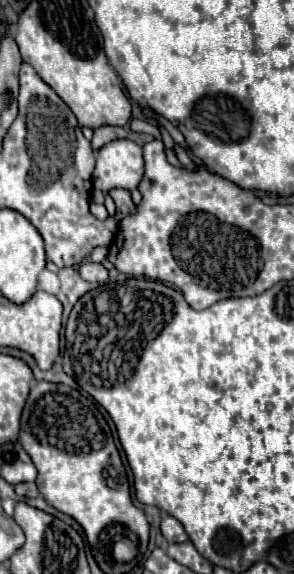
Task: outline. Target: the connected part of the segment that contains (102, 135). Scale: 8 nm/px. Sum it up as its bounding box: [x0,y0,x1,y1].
[92,125,128,151]

